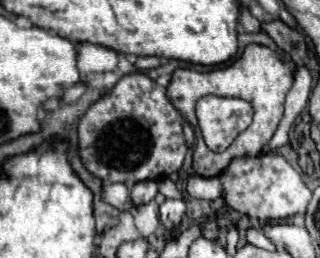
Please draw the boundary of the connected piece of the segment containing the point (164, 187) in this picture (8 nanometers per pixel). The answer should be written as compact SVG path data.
M164 178L158 182L158 190L167 199L182 199L180 191L177 189L175 183L169 178Z

